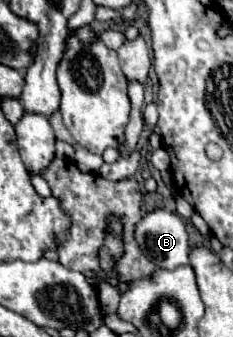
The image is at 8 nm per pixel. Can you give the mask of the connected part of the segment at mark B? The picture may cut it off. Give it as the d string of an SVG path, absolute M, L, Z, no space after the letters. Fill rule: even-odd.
M167 208L145 214L135 228L135 238L143 254L159 268L175 270L181 264L189 264L189 240L185 224Z

